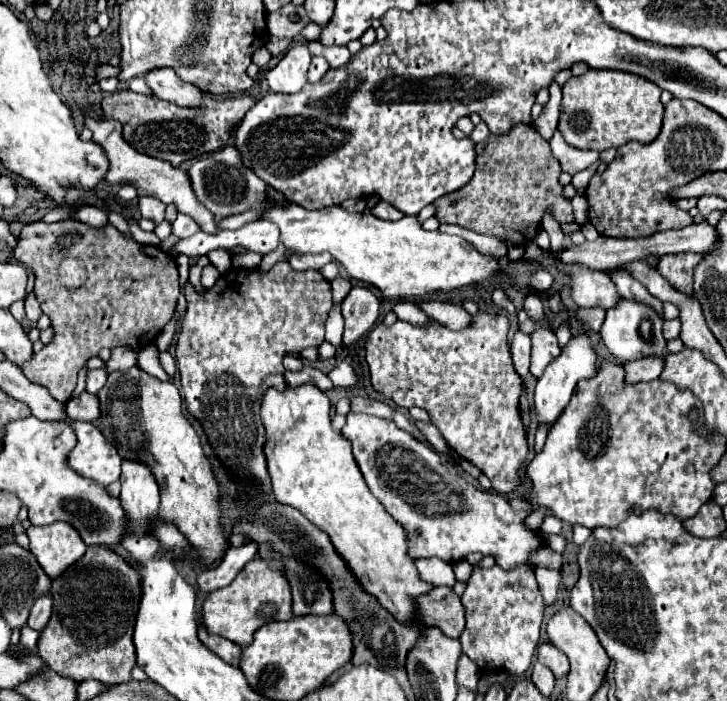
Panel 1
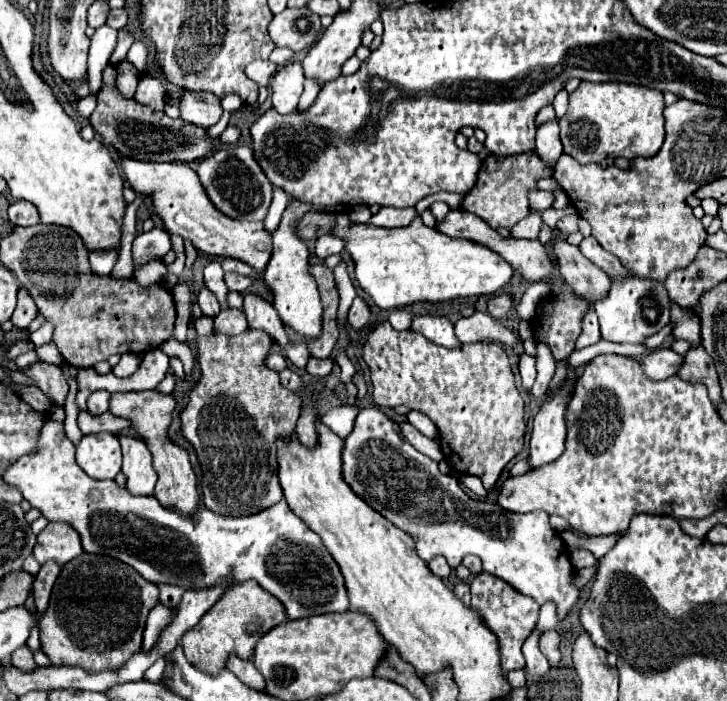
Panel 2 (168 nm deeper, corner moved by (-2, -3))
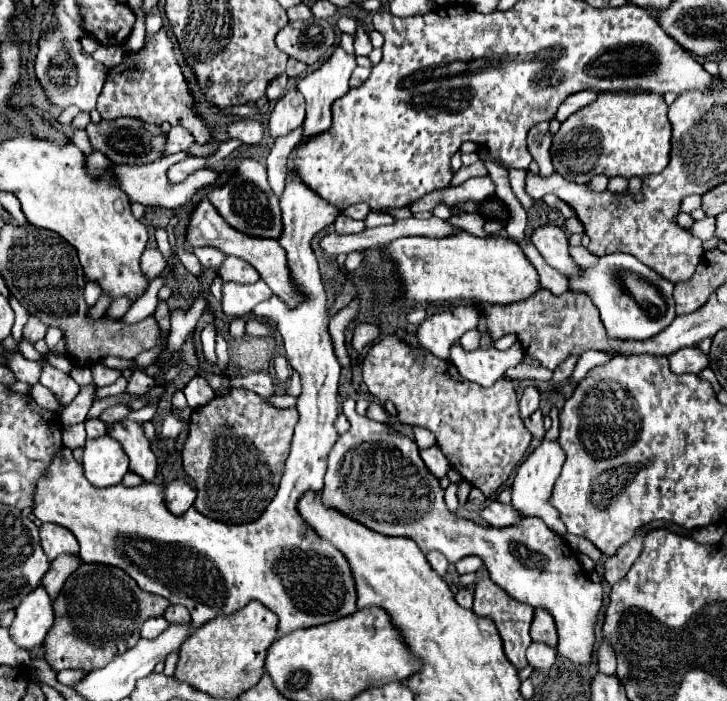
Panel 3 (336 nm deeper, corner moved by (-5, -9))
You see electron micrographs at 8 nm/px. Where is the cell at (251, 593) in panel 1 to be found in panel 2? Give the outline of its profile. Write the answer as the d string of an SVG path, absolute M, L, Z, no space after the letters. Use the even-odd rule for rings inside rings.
M244 582L240 586L228 588L216 606L204 614L204 618L188 632L182 634L180 646L184 650L184 656L188 656L188 662L192 662L198 670L206 674L220 674L220 670L226 668L226 662L230 656L238 656L242 660L250 660L254 654L256 642L274 626L286 622L284 608L280 606L278 598L272 598L266 590L260 590L256 582Z

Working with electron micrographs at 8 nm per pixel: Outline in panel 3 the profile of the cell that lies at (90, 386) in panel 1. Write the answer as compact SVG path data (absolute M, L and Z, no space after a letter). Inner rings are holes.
M99 418L85 420L85 428L87 428L87 438L99 438L99 436L107 434L107 426Z

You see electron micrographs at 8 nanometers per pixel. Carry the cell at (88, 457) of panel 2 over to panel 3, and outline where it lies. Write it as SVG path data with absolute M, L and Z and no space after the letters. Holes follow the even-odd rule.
M109 434L85 442L83 472L93 486L107 488L119 484L127 472L127 464L129 460L123 448L119 448L119 442L111 440Z

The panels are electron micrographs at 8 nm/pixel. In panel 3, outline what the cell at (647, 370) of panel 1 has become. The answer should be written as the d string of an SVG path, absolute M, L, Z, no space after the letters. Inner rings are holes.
M695 346L681 348L669 356L669 368L675 374L697 374L709 366L709 358Z

